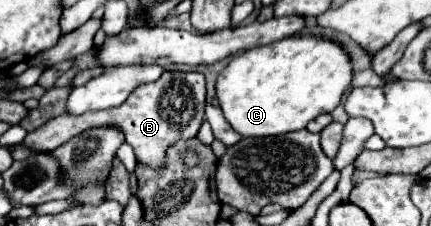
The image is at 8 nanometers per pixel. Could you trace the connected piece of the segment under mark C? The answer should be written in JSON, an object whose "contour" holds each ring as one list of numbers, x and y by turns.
{"contour":[[289,36,237,54,219,74,215,90,231,128,245,138,263,138,301,130,315,116,333,112,351,78,351,60,339,44,315,36]]}

